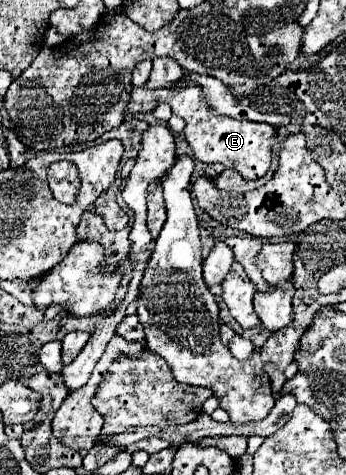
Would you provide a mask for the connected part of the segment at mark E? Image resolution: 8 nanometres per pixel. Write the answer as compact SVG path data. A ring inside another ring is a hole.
M138 87L132 89L130 101L124 109L124 115L136 115L136 113L148 113L154 111L160 103L168 103L172 107L172 113L182 117L186 121L184 139L194 151L194 157L202 163L222 163L226 169L236 169L244 179L260 179L266 175L270 167L270 147L276 141L276 129L272 125L264 123L252 123L252 121L236 121L228 117L216 117L204 101L200 101L198 89L148 89Z

